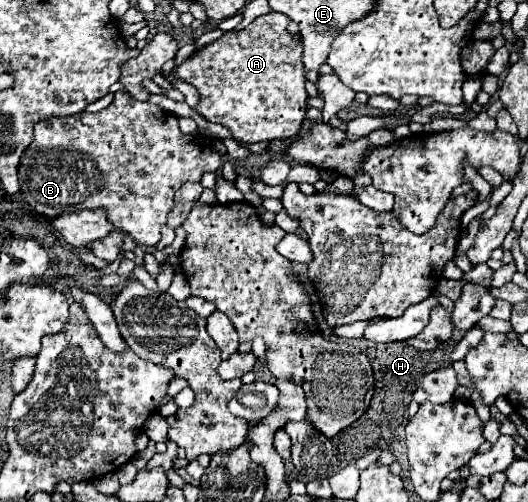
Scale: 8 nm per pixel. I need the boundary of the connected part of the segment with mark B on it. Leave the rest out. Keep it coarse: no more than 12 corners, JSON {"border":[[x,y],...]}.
{"border":[[116,92],[38,122],[20,160],[40,216],[106,208],[156,246],[176,190],[222,154]]}

